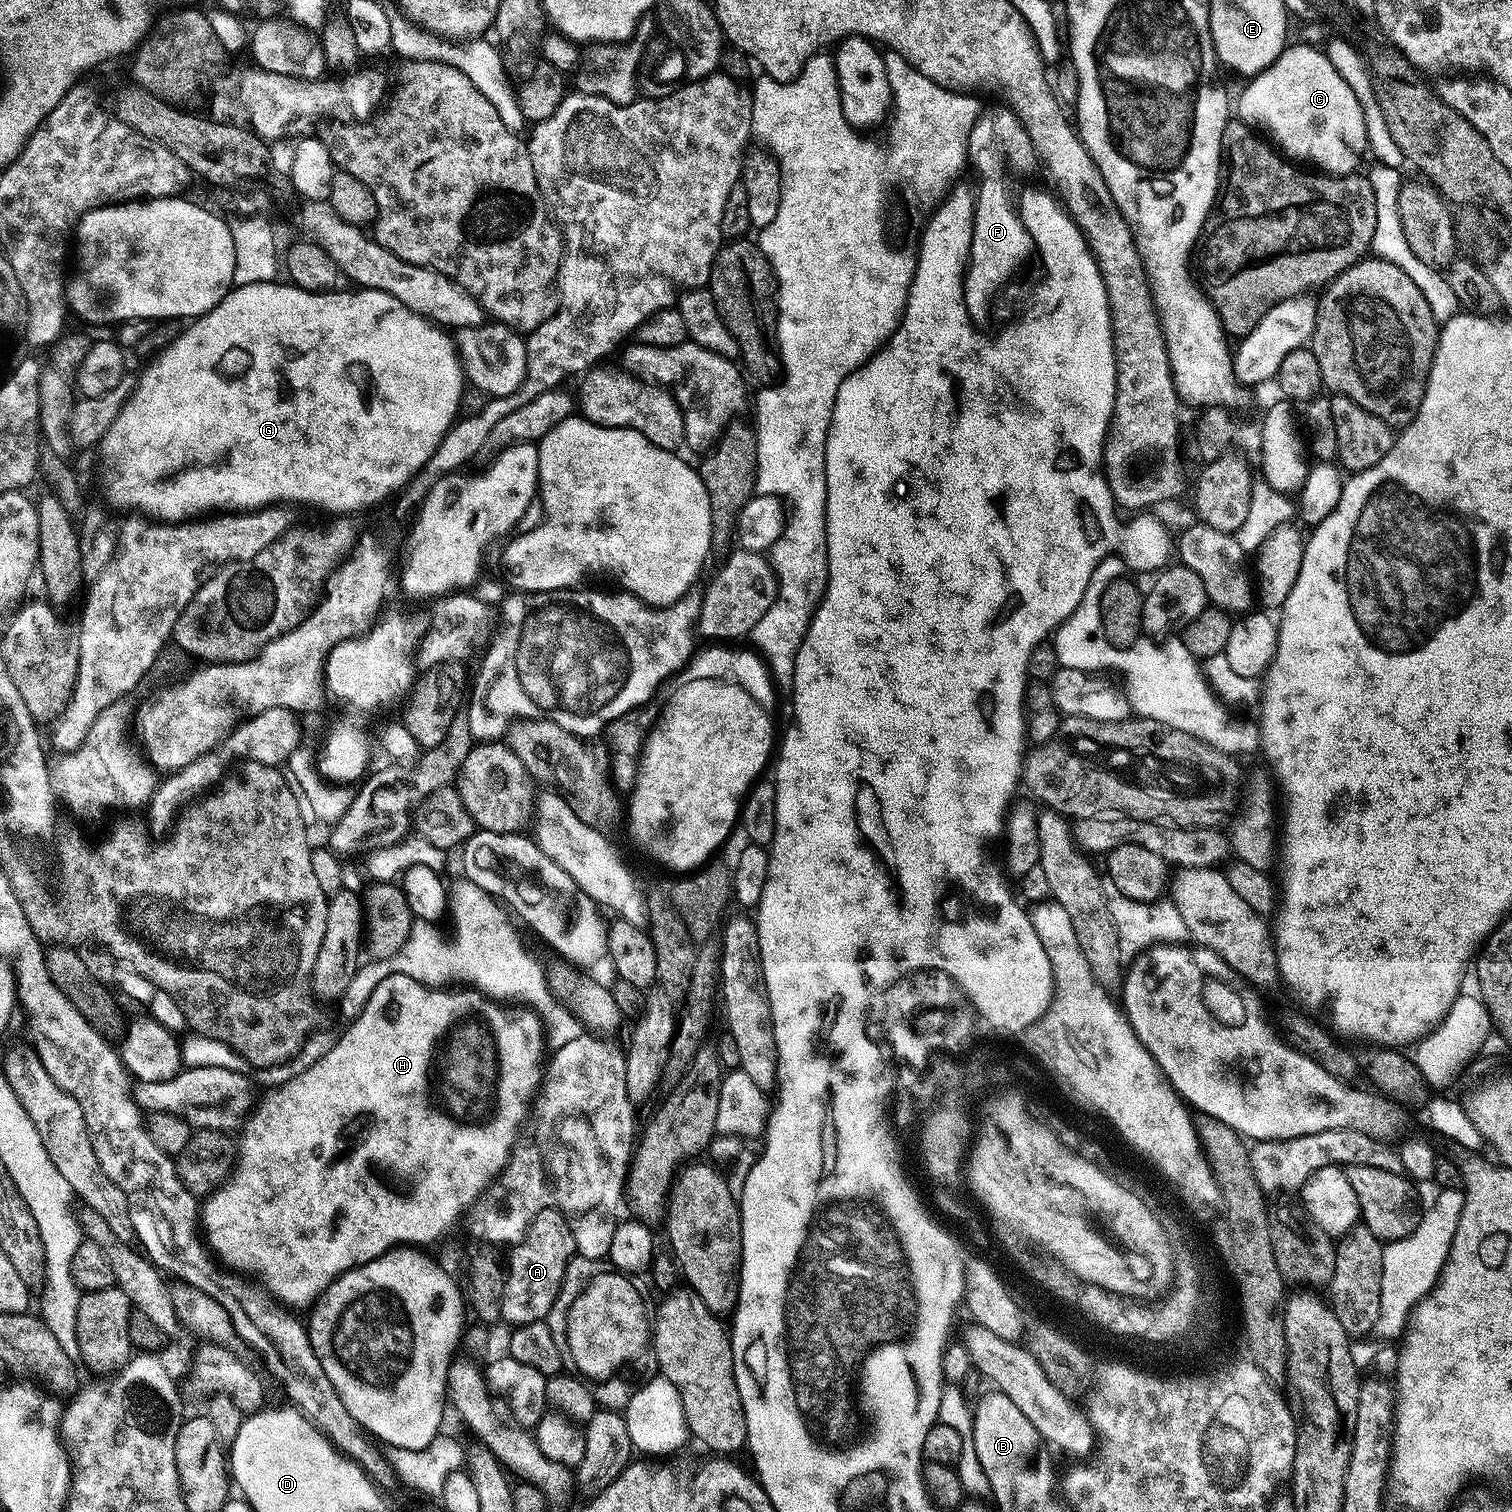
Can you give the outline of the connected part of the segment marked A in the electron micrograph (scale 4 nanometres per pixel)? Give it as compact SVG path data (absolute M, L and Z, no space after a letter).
M554 1209L539 1212L532 1219L532 1225L524 1235L522 1243L515 1245L511 1252L512 1257L507 1257L506 1260L500 1315L505 1321L508 1319L509 1325L512 1326L545 1321L554 1306L555 1299L559 1297L568 1260L578 1252L576 1232L569 1217Z

